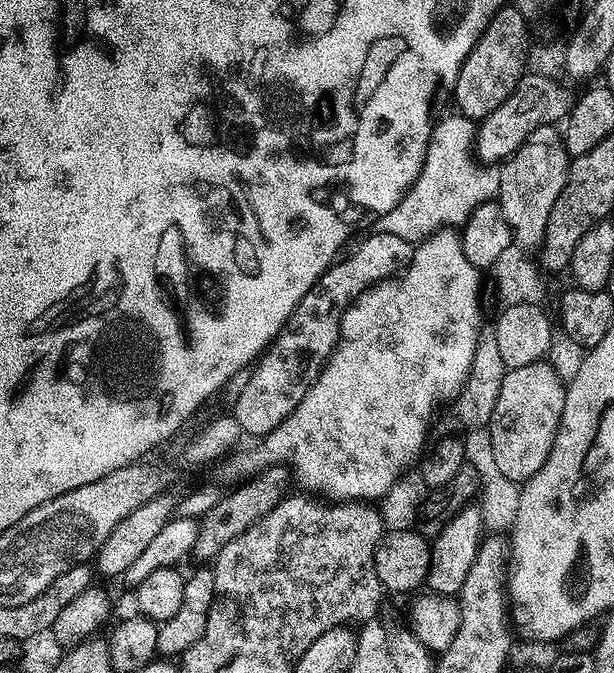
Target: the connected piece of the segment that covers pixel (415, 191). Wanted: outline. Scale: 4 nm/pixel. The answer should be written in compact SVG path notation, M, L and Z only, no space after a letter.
M459 114L439 117L433 123L422 170L402 202L380 219L379 231L406 238L415 246L442 228L463 226L478 206L499 197L500 168L481 162L474 151L477 127L477 121Z

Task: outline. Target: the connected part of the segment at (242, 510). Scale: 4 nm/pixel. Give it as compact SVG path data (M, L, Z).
M273 466L265 469L255 478L235 487L229 496L228 493L221 495L217 504L199 521L194 549L195 558L197 556L202 560L200 562L215 561L218 553L226 546L226 542L238 538L238 534L242 534L250 526L254 526L256 520L270 514L270 510L274 510L274 506L278 506L278 502L283 500L286 495L286 489L284 489L286 478L288 479L286 468Z

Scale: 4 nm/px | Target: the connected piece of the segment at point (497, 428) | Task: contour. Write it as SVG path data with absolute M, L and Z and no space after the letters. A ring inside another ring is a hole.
M544 360L530 362L530 366L508 369L502 378L502 391L494 406L494 414L486 426L494 450L495 465L503 477L516 485L534 478L542 470L542 462L554 446L562 410L566 406L566 381Z

